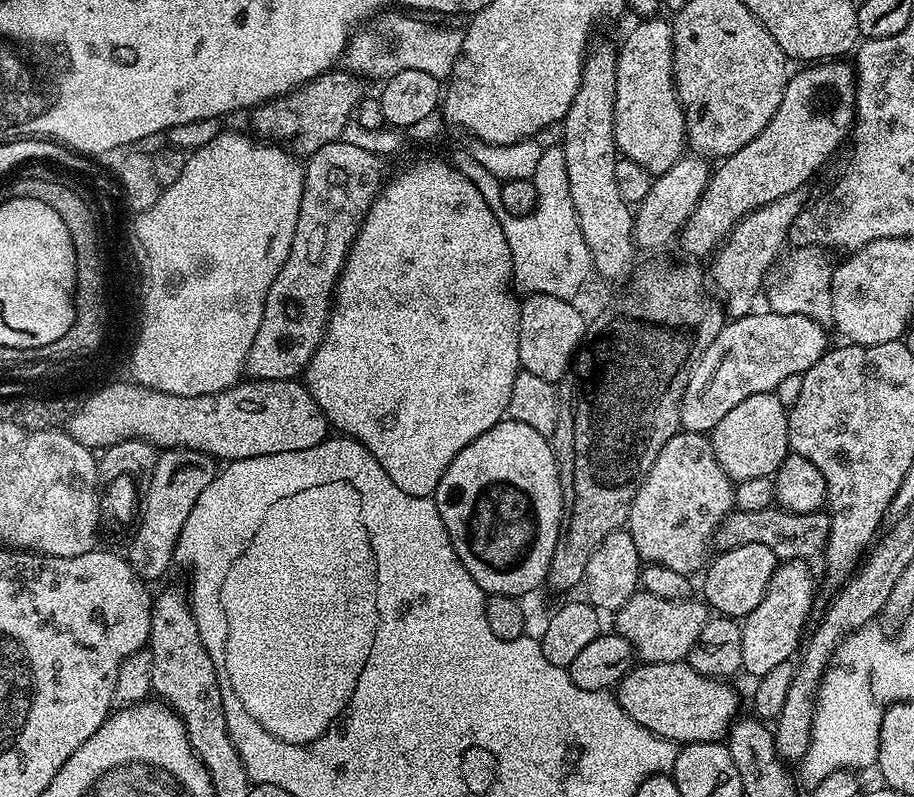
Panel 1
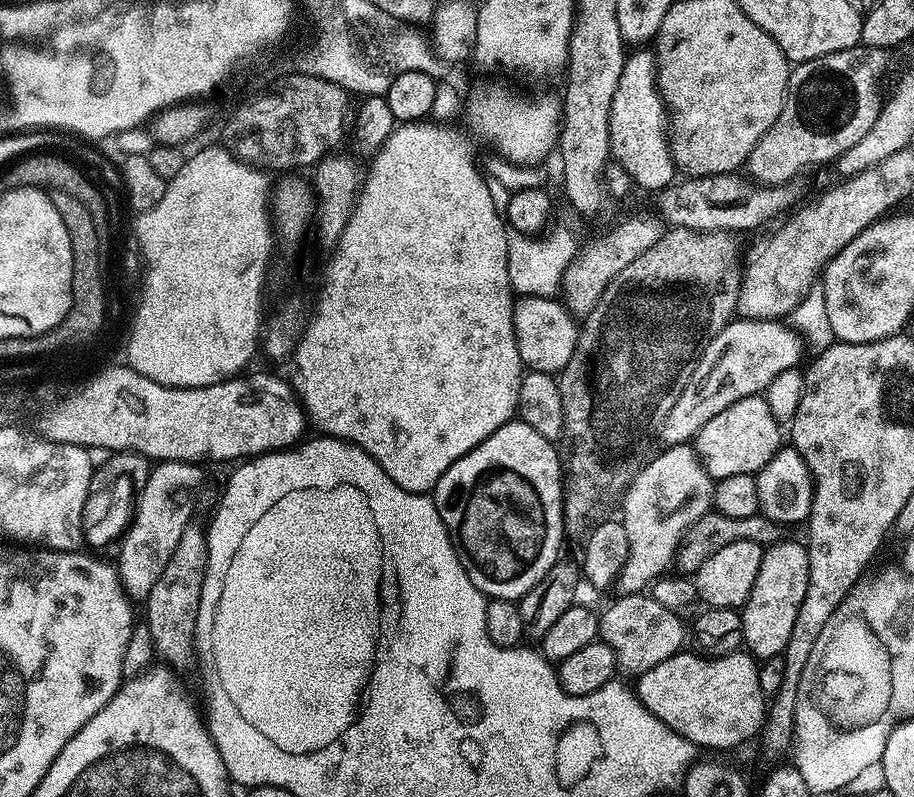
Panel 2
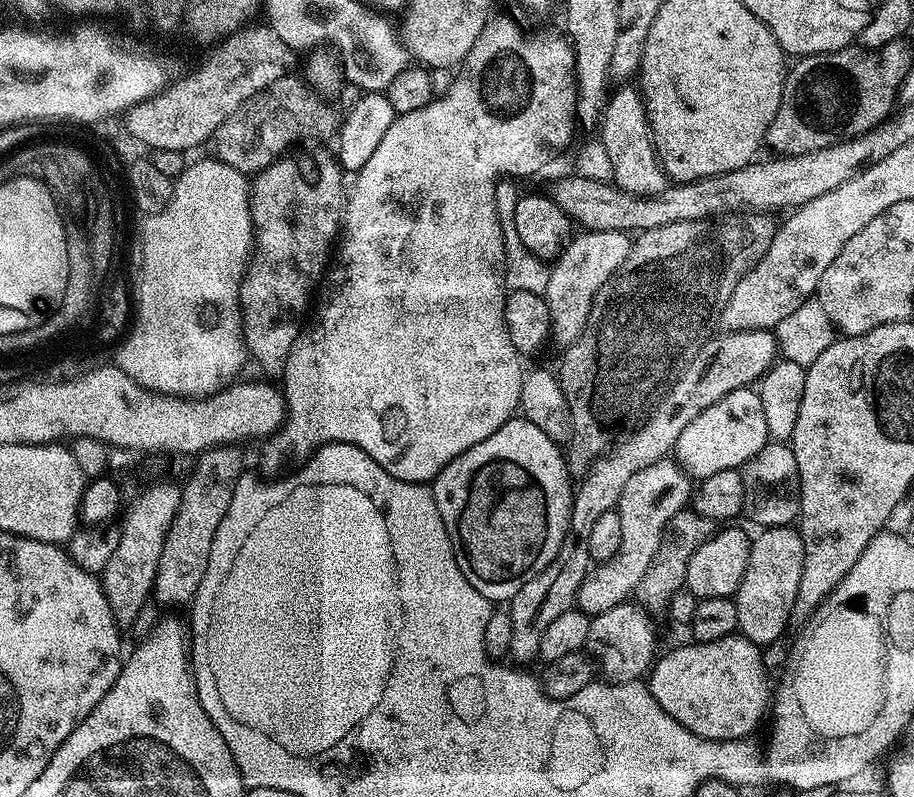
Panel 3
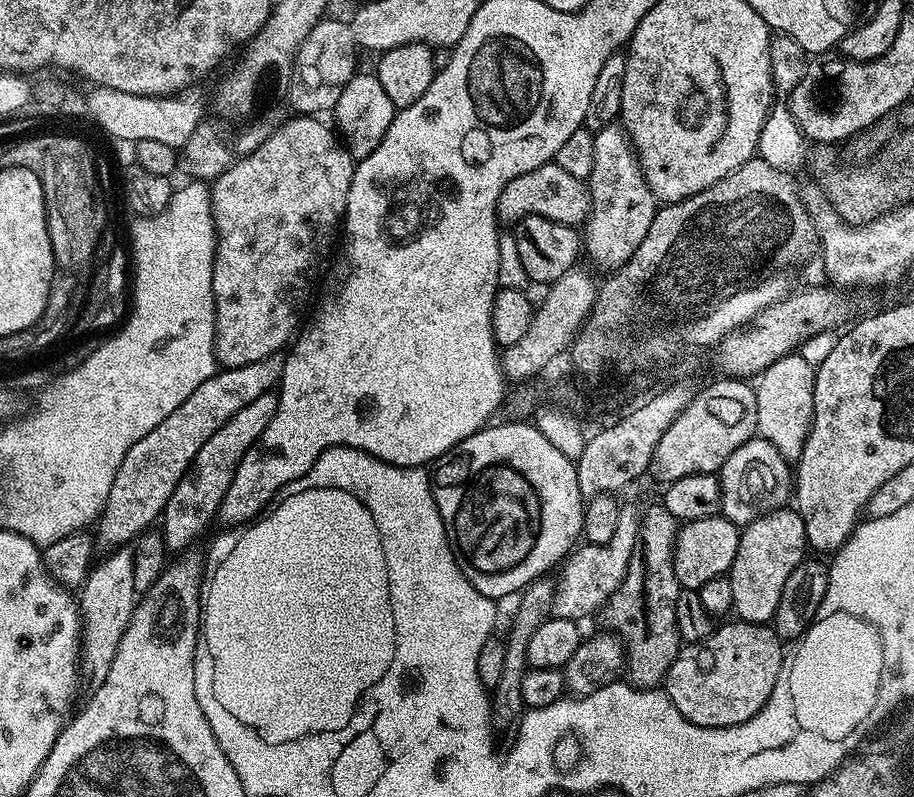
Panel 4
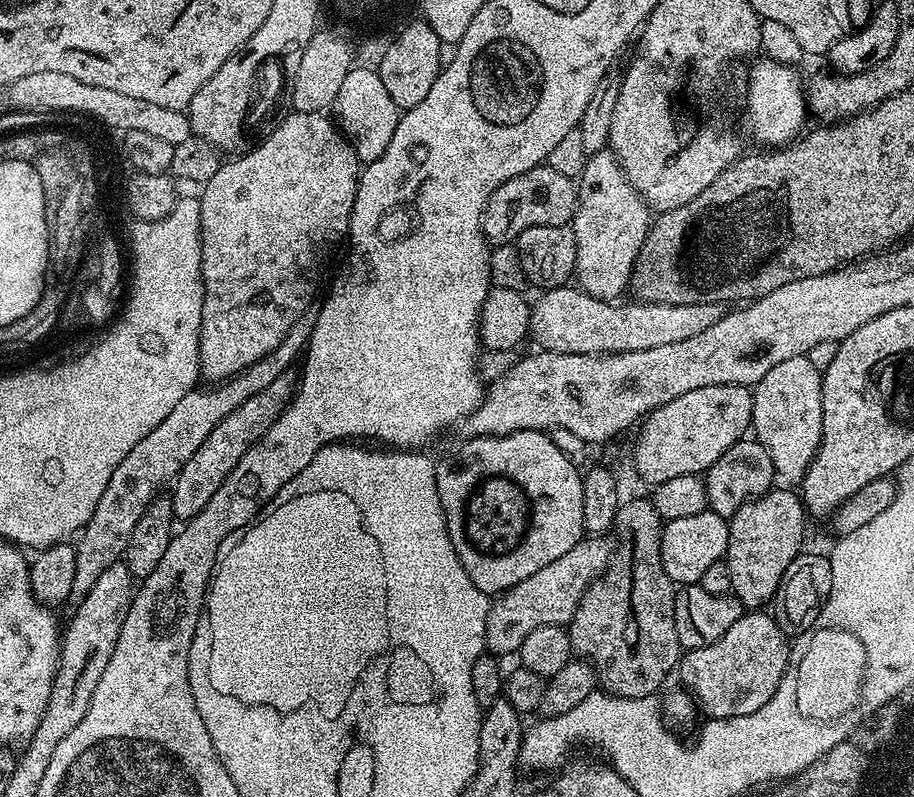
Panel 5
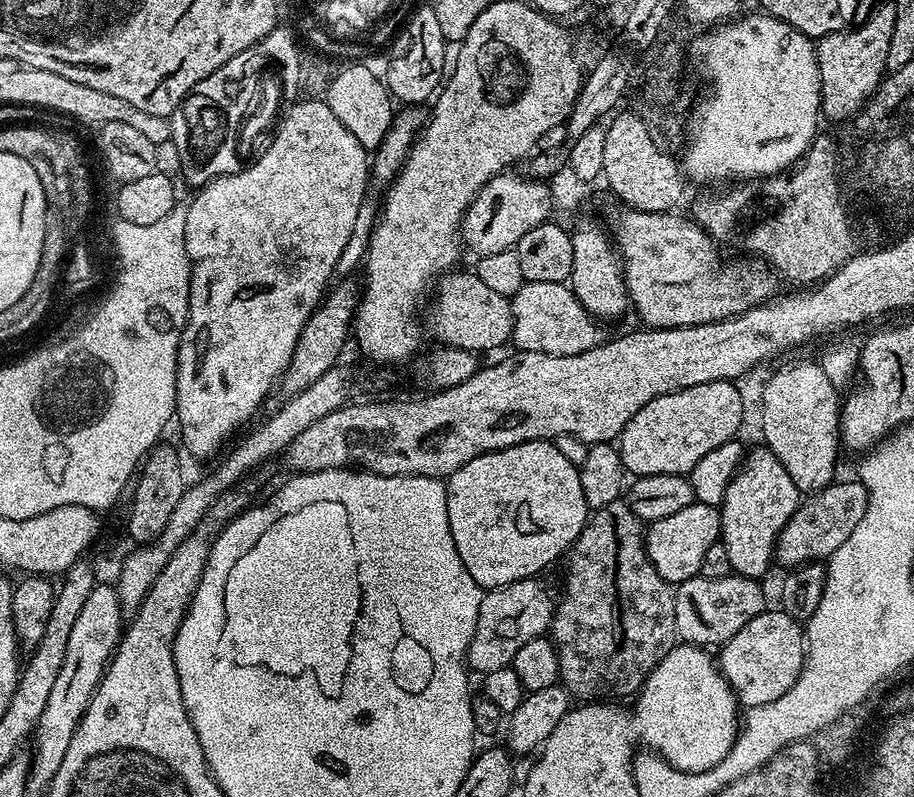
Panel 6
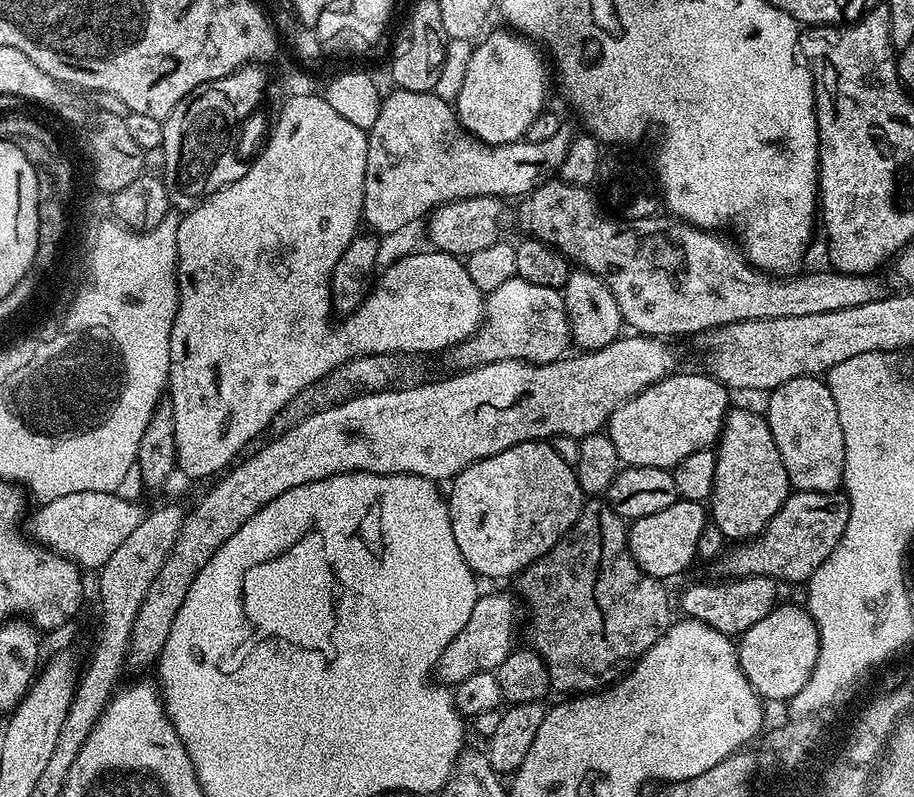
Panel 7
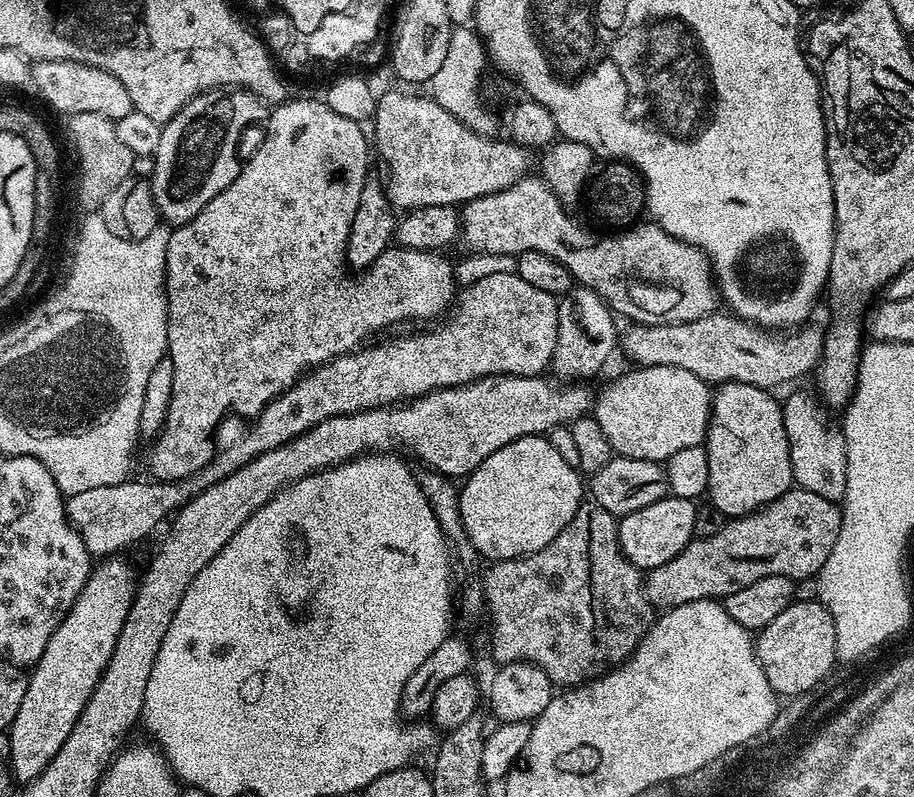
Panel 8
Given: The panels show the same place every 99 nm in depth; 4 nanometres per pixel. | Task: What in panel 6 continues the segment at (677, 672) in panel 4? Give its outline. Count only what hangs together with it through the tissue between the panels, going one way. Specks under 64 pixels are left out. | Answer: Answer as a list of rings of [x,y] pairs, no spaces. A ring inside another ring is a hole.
[[[765,610],[754,617],[738,634],[727,637],[724,649],[718,652],[718,664],[725,680],[732,685],[737,701],[745,709],[774,702],[794,686],[800,677],[806,655],[806,632],[801,621],[783,610]]]

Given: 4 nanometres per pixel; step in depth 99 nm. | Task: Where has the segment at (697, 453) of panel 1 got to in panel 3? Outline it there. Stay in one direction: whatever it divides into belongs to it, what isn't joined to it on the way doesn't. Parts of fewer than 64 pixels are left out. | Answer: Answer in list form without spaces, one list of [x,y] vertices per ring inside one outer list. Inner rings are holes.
[[[665,458],[646,466],[646,470],[638,470],[630,482],[626,482],[626,490],[622,490],[618,511],[622,518],[622,546],[618,546],[618,554],[612,560],[597,563],[582,582],[578,597],[579,611],[586,613],[589,618],[610,610],[610,606],[625,603],[635,593],[638,582],[642,582],[642,574],[650,566],[654,554],[664,537],[664,528],[674,518],[674,514],[685,511],[690,497],[694,491],[693,481],[681,470],[675,459]]]

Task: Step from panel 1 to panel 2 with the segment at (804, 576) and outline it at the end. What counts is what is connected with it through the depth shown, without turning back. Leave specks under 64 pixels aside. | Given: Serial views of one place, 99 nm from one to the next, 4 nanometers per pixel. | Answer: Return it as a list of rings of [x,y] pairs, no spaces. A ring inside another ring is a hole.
[[[781,538],[764,548],[750,598],[740,612],[743,647],[757,661],[783,653],[786,642],[790,642],[790,630],[794,630],[794,618],[798,618],[798,606],[802,606],[802,598],[806,598],[807,585],[808,549],[801,541],[799,544],[796,540]]]

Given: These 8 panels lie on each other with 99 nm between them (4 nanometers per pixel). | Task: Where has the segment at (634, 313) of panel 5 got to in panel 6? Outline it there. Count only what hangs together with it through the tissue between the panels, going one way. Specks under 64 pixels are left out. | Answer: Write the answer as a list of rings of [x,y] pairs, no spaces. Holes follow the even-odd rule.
[[[526,282],[510,299],[512,301],[511,343],[516,344],[515,347],[521,352],[537,352],[551,356],[573,356],[596,348],[606,339],[606,333],[600,329],[603,327],[598,323],[595,316],[591,316],[585,310],[582,302],[578,302],[578,298],[567,283]]]

